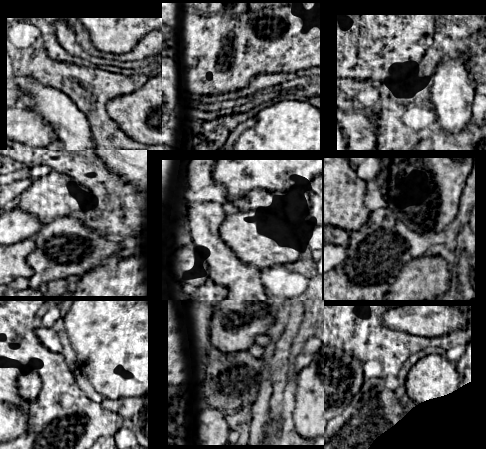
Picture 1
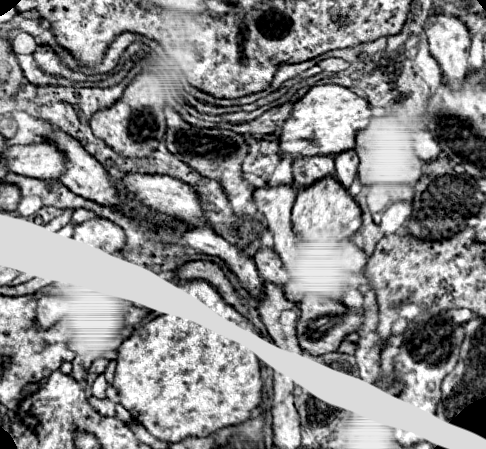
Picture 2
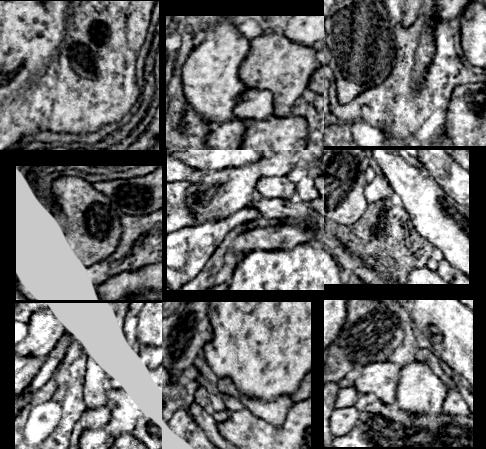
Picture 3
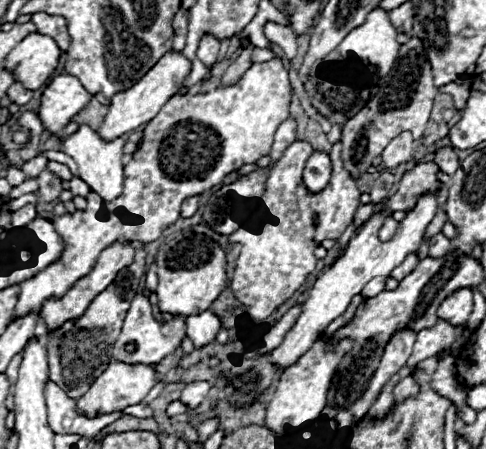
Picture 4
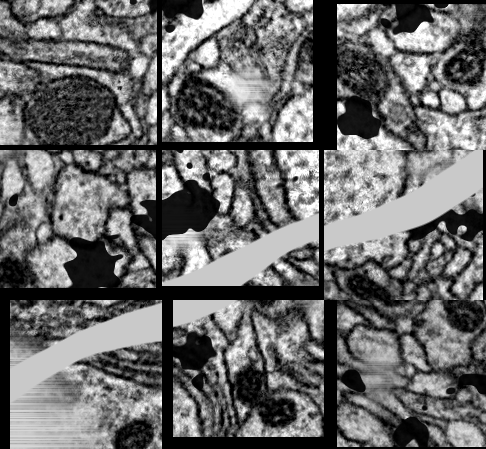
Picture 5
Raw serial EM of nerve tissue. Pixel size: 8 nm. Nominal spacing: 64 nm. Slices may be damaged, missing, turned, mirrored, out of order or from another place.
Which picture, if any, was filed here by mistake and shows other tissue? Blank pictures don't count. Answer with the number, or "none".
4

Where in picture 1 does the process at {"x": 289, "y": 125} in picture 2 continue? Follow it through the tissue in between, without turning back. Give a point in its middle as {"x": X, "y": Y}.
{"x": 280, "y": 143}

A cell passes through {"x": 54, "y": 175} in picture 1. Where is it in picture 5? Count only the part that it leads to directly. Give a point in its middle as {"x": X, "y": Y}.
{"x": 375, "y": 347}

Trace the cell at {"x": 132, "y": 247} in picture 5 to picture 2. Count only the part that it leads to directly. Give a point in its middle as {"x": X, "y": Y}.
{"x": 345, "y": 162}

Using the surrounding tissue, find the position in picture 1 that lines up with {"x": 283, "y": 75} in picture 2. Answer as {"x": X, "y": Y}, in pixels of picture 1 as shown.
{"x": 257, "y": 78}

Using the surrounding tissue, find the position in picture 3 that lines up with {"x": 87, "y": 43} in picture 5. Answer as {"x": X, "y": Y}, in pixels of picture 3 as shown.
{"x": 430, "y": 71}

